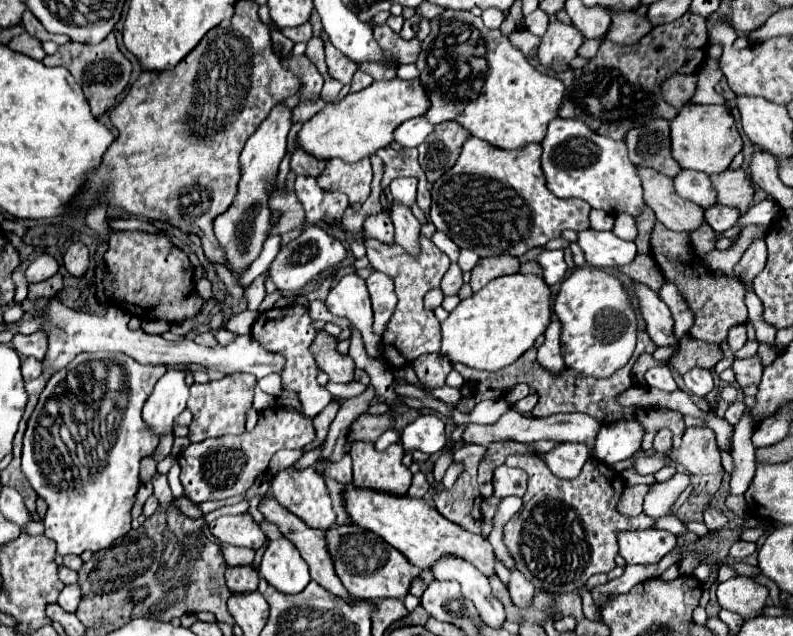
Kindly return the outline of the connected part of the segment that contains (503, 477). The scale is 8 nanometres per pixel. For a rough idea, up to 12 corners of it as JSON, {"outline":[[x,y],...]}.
{"outline":[[499,466],[493,478],[495,496],[523,496],[527,474]]}

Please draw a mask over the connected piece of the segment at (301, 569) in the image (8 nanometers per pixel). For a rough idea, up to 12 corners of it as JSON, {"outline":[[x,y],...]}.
{"outline":[[287,538],[271,540],[259,568],[283,594],[311,582],[307,562]]}

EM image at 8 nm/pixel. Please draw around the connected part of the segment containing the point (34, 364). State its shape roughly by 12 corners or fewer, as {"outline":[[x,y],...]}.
{"outline":[[35,358],[21,364],[23,378],[39,378],[43,364]]}

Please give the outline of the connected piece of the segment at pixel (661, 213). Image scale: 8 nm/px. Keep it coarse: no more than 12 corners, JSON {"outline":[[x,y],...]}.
{"outline":[[637,168],[645,202],[665,228],[693,232],[705,210],[671,178]]}

